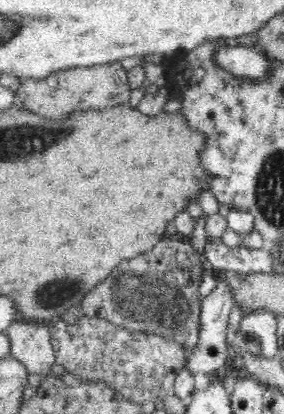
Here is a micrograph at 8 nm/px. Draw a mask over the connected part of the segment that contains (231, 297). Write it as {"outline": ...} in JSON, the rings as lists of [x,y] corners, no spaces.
{"outline":[[[216,273],[215,277],[215,288],[200,302],[201,332],[199,332],[199,347],[193,351],[188,363],[185,364],[187,369],[193,371],[193,374],[211,374],[214,370],[224,368],[227,360],[228,346],[230,346],[229,314],[231,314],[231,308],[235,305],[235,293],[233,293],[234,288],[229,286],[229,282],[225,280],[222,273]]]}

